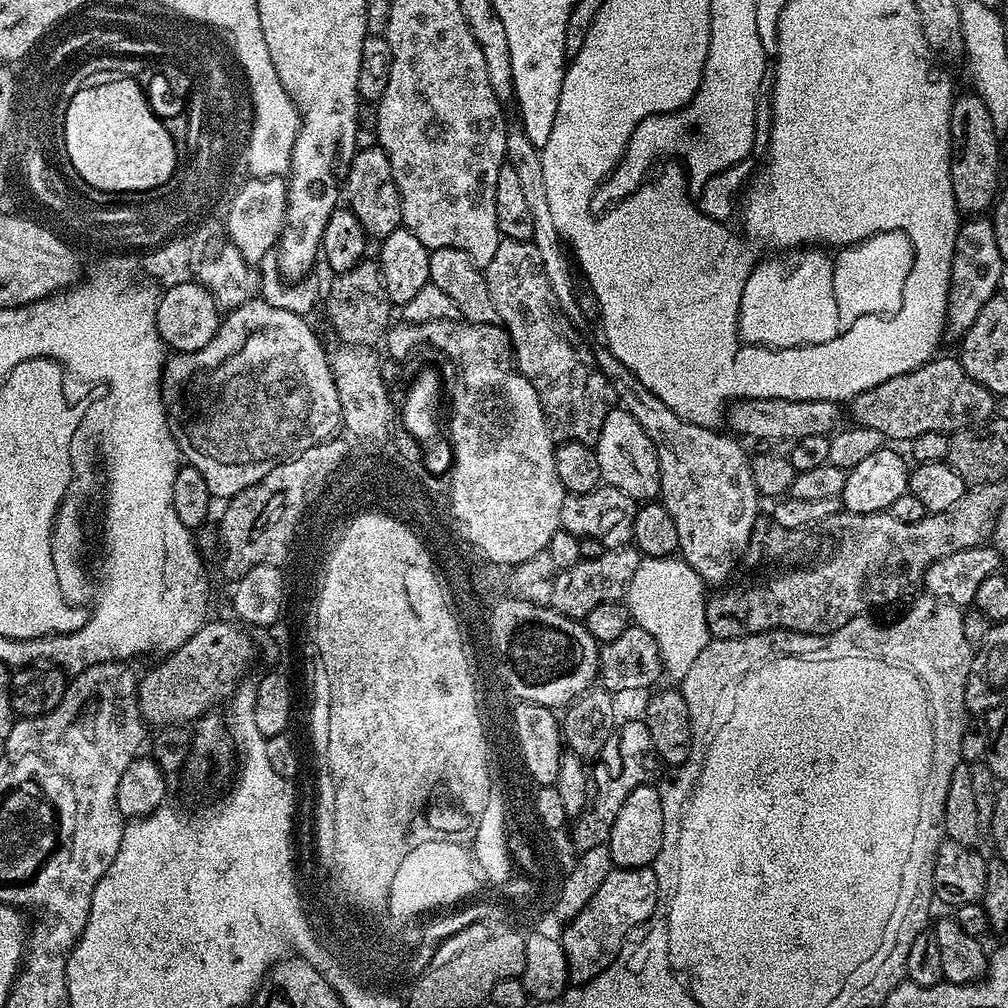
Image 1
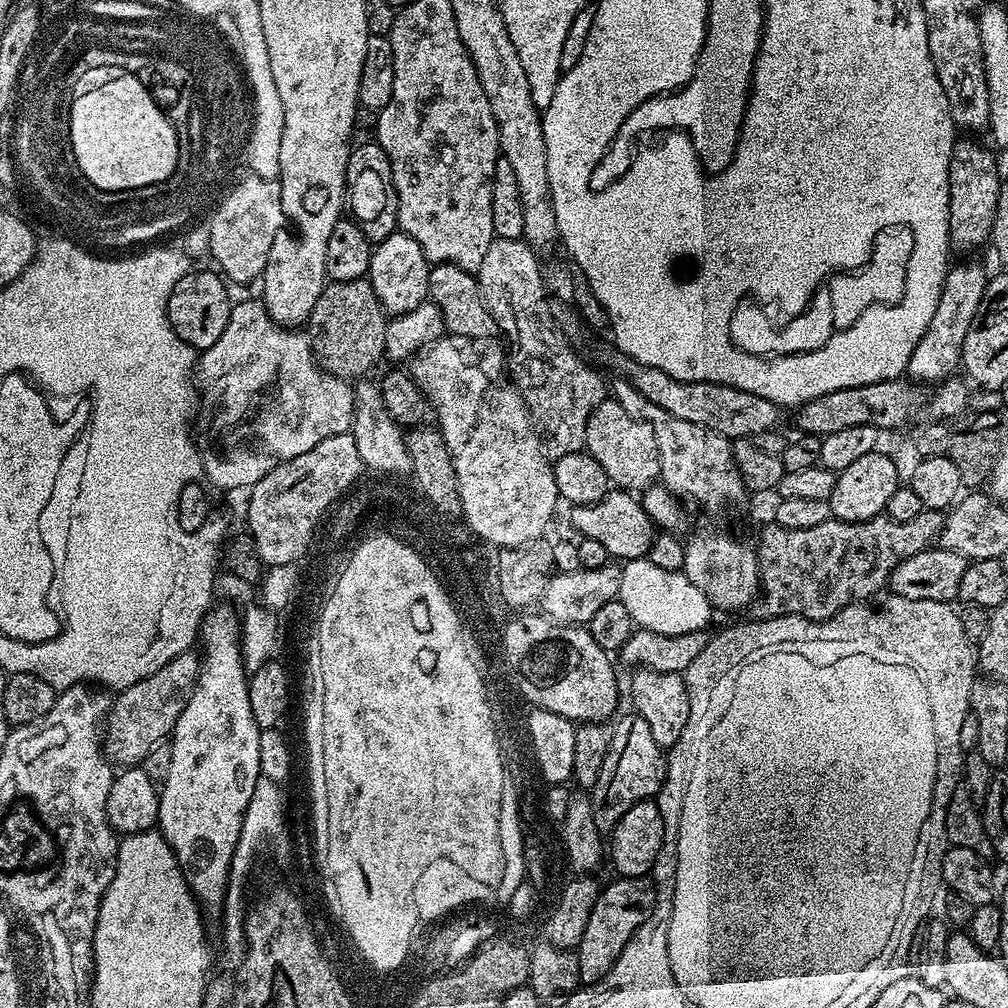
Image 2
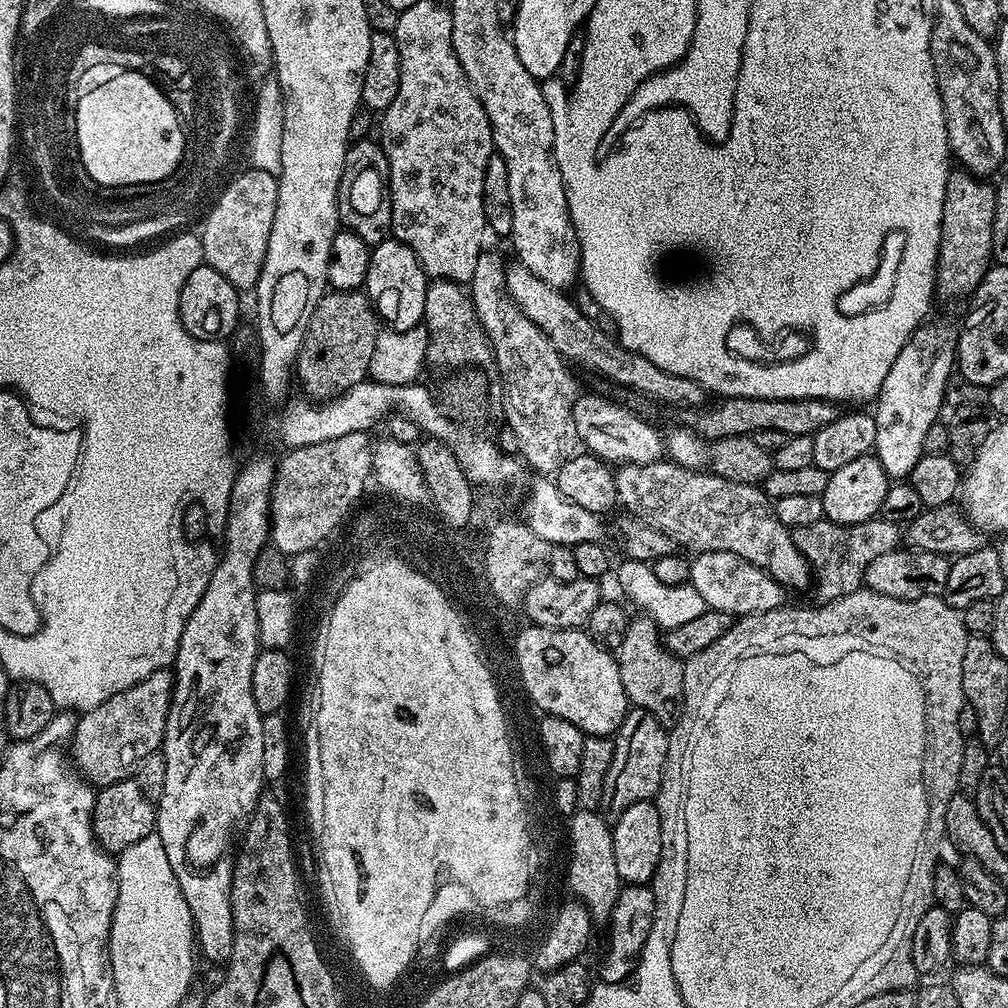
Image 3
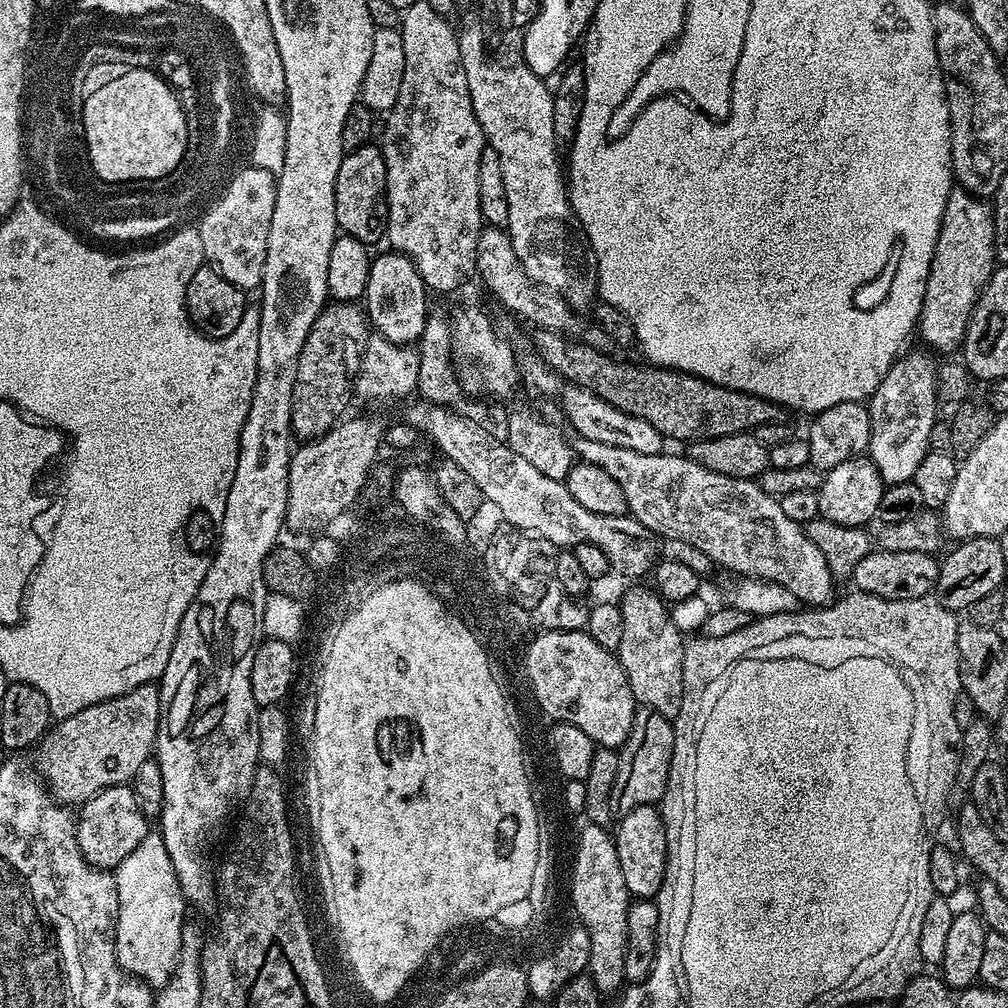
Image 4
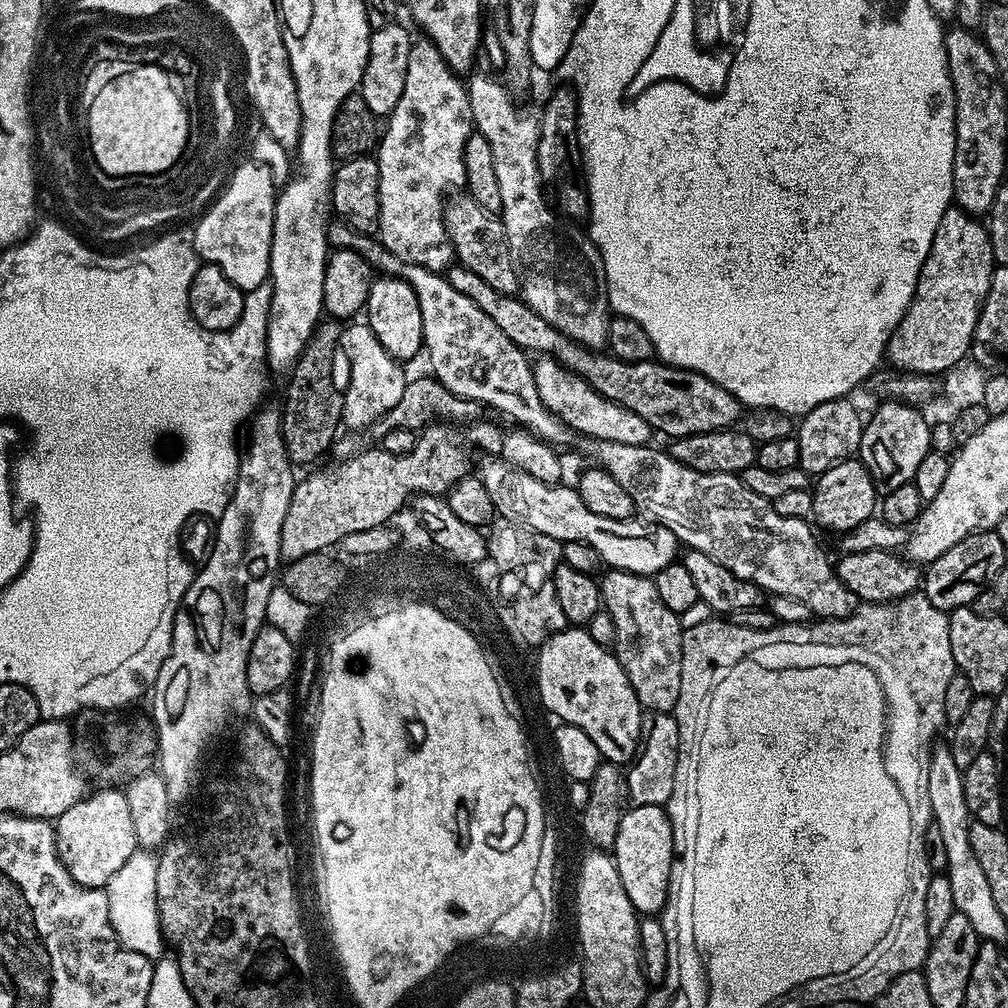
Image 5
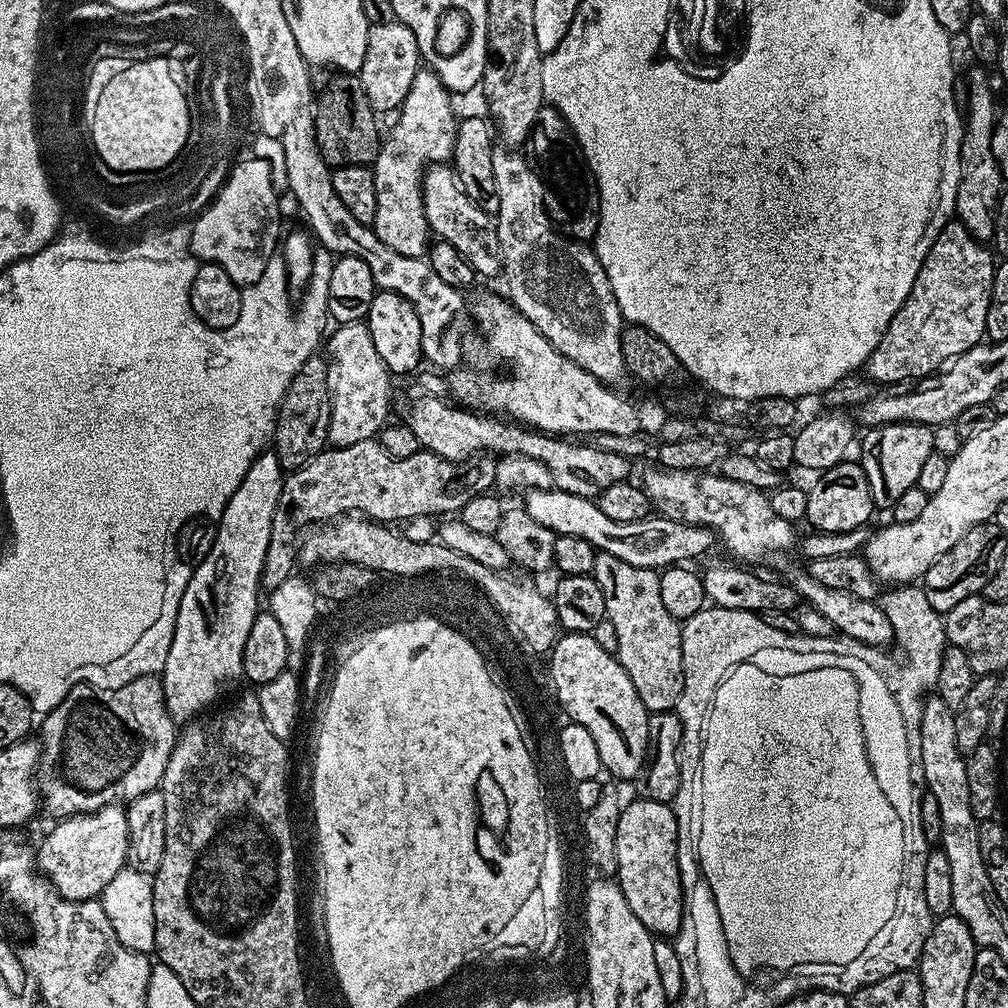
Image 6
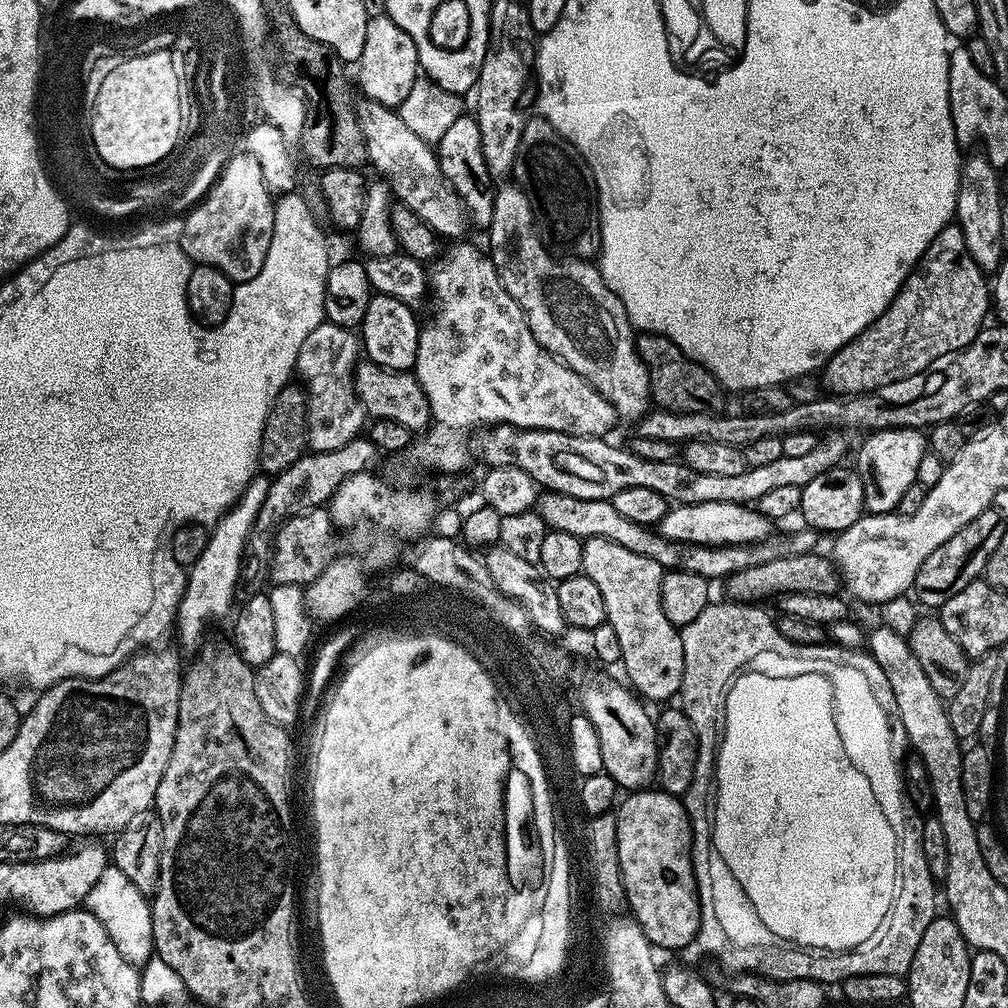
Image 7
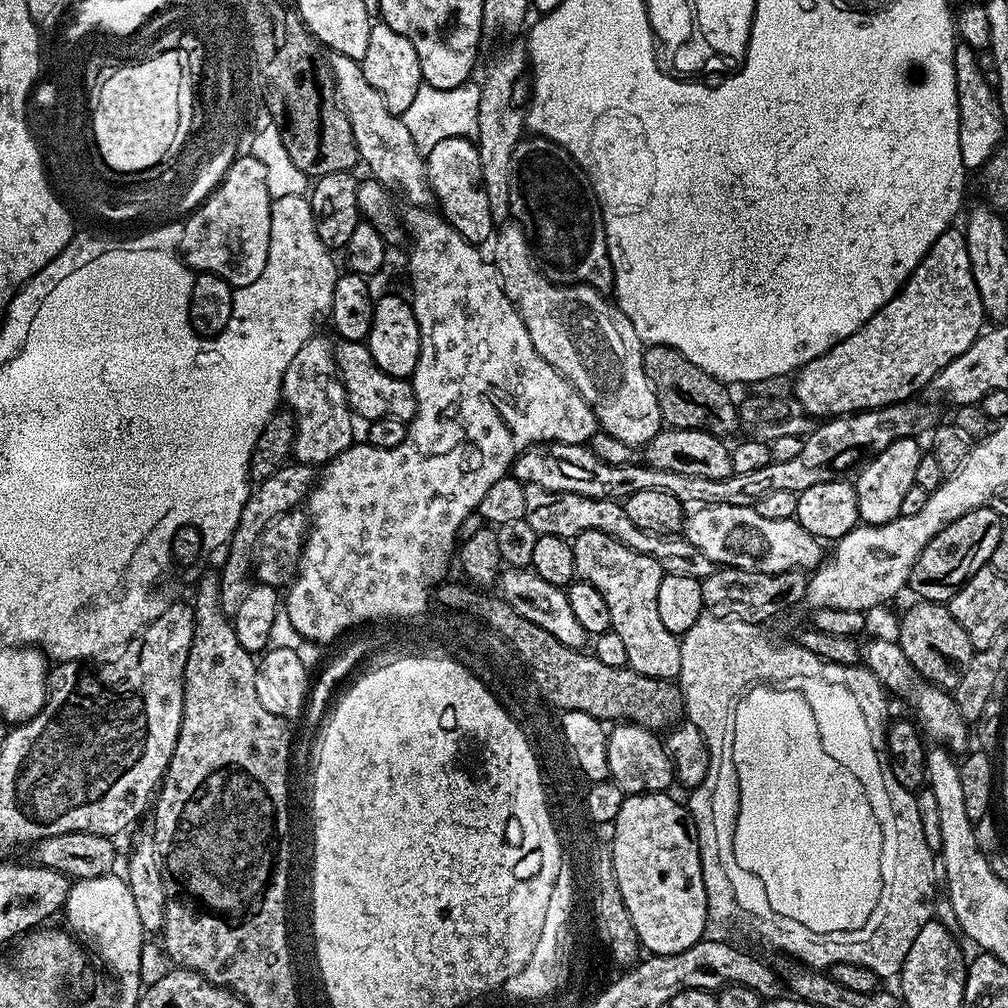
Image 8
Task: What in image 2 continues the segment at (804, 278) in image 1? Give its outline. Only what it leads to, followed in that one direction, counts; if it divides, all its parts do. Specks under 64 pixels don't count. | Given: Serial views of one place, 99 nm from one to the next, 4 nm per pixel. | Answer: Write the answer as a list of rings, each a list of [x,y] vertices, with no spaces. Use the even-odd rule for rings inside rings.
[[[821,286],[816,289],[810,303],[796,316],[785,319],[781,328],[775,328],[768,321],[768,316],[763,312],[755,299],[745,298],[730,314],[730,326],[728,338],[739,352],[745,352],[751,356],[799,356],[805,352],[816,352],[832,337],[833,311],[830,310],[830,294],[827,287]]]

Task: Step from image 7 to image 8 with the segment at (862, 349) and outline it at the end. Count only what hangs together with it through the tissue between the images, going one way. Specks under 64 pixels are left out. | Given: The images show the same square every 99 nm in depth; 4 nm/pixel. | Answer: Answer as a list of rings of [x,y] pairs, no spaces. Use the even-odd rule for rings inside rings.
[[[953,226],[940,235],[934,242],[934,246],[930,246],[928,252],[922,258],[920,265],[909,274],[908,281],[900,288],[900,291],[897,292],[894,299],[886,302],[886,306],[879,308],[857,332],[850,334],[850,338],[838,342],[833,348],[826,350],[826,354],[814,358],[810,362],[806,362],[806,366],[802,366],[799,372],[795,373],[796,400],[804,407],[801,409],[813,418],[835,418],[837,416],[855,414],[874,408],[887,408],[889,404],[899,404],[905,400],[913,399],[919,393],[916,392],[919,388],[927,389],[931,385],[933,378],[949,362],[954,358],[958,358],[975,342],[977,336],[981,335],[982,329],[985,327],[984,323],[986,324],[984,307],[982,306],[982,300],[978,298],[978,286],[974,286],[974,274],[970,270],[970,254],[966,250],[966,238],[959,227]]]

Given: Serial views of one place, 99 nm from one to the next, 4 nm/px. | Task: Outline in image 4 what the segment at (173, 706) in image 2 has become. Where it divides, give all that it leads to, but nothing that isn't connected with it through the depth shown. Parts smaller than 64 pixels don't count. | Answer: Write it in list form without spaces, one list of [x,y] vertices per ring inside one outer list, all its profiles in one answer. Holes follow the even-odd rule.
[[[155,683],[143,684],[124,696],[86,706],[78,714],[68,716],[55,726],[49,727],[40,741],[36,752],[34,768],[42,777],[52,799],[65,805],[83,805],[85,800],[97,796],[103,788],[113,788],[119,784],[127,785],[138,774],[138,766],[153,755],[156,735],[160,725],[160,690]]]

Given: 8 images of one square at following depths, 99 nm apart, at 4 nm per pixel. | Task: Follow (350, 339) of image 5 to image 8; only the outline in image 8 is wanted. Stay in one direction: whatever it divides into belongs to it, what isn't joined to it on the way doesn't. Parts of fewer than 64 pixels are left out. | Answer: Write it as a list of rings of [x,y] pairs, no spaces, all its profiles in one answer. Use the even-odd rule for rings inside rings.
[[[314,334],[307,340],[302,350],[294,354],[290,366],[286,366],[280,395],[287,411],[296,420],[296,436],[291,455],[299,463],[323,466],[354,443],[354,413],[348,406],[344,383],[337,375],[333,341],[328,341],[320,334]]]

